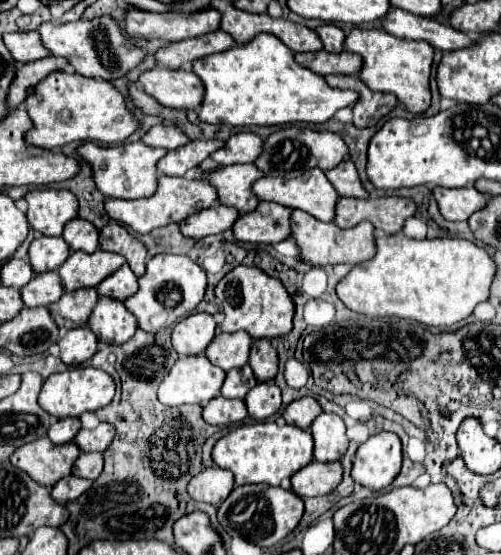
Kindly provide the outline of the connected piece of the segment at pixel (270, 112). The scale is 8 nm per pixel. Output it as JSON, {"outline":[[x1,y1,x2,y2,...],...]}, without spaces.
{"outline":[[259,33,253,41,245,45,235,45,225,53,215,53,213,57,203,57,193,61,193,73,205,85,205,97,199,107,199,119,205,123,221,123,233,127,249,125,285,125,285,123,323,123,333,117,341,107,351,107,357,101,355,91,335,89,325,83,325,79,311,69,301,67,293,59,293,51,285,47,277,37,269,33]]}

